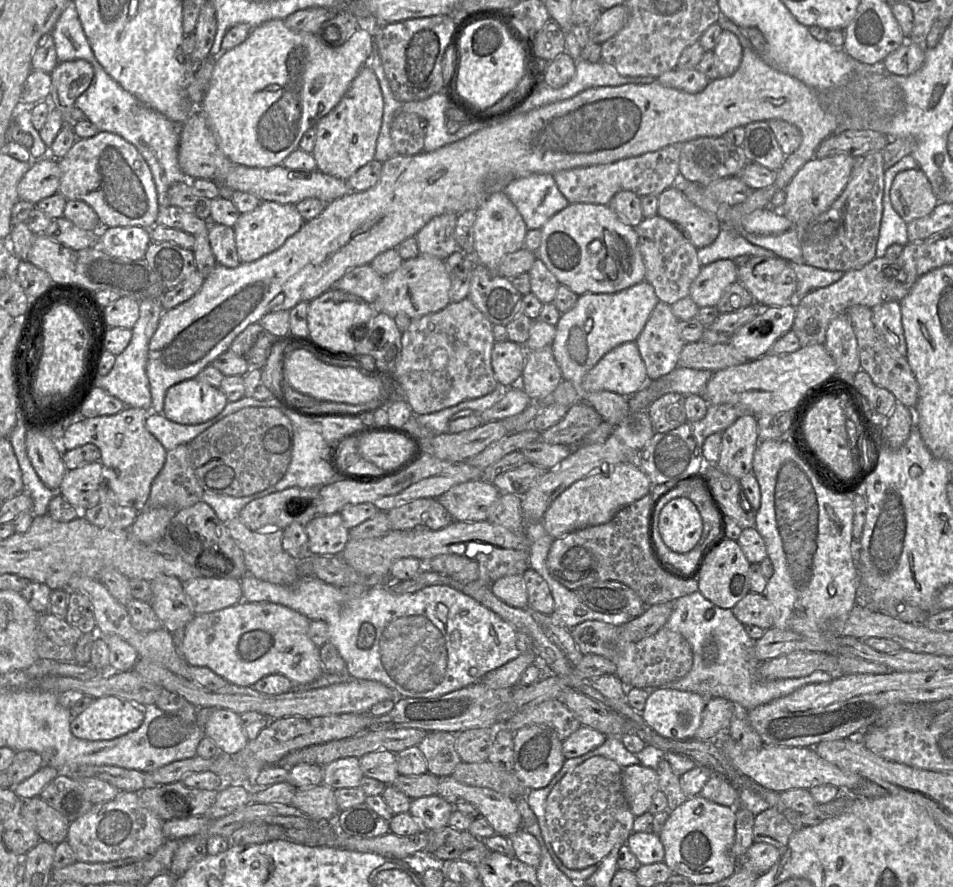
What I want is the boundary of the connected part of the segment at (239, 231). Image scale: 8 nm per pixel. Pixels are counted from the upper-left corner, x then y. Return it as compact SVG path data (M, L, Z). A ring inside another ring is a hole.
M261 201L253 211L240 214L233 227L239 260L241 263L253 262L277 250L302 227L304 222L294 204Z

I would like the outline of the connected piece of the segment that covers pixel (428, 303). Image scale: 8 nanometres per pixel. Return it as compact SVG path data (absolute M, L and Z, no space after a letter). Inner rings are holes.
M421 255L403 260L391 274L384 277L380 295L374 305L375 311L382 311L390 316L404 313L411 319L435 313L444 309L450 302L451 280L445 261L428 255Z

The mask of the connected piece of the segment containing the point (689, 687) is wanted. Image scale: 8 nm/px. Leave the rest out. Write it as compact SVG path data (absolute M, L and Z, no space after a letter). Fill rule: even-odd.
M699 589L673 602L673 611L665 626L682 634L693 652L691 670L685 676L666 684L665 687L696 692L704 698L724 697L734 702L736 706L750 710L788 695L805 684L826 682L841 676L837 675L837 672L814 671L797 678L774 680L758 678L757 668L760 662L756 659L755 640L747 634L744 624L735 617L732 609L714 605ZM708 639L713 639L718 648L717 659L712 664L705 664L703 659L703 646Z

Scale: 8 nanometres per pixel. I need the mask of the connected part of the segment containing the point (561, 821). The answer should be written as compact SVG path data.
M594 756L568 771L552 788L546 799L545 819L553 850L563 864L582 870L600 863L617 843L626 843L633 832L635 815L630 810L622 786L623 767L604 756Z

